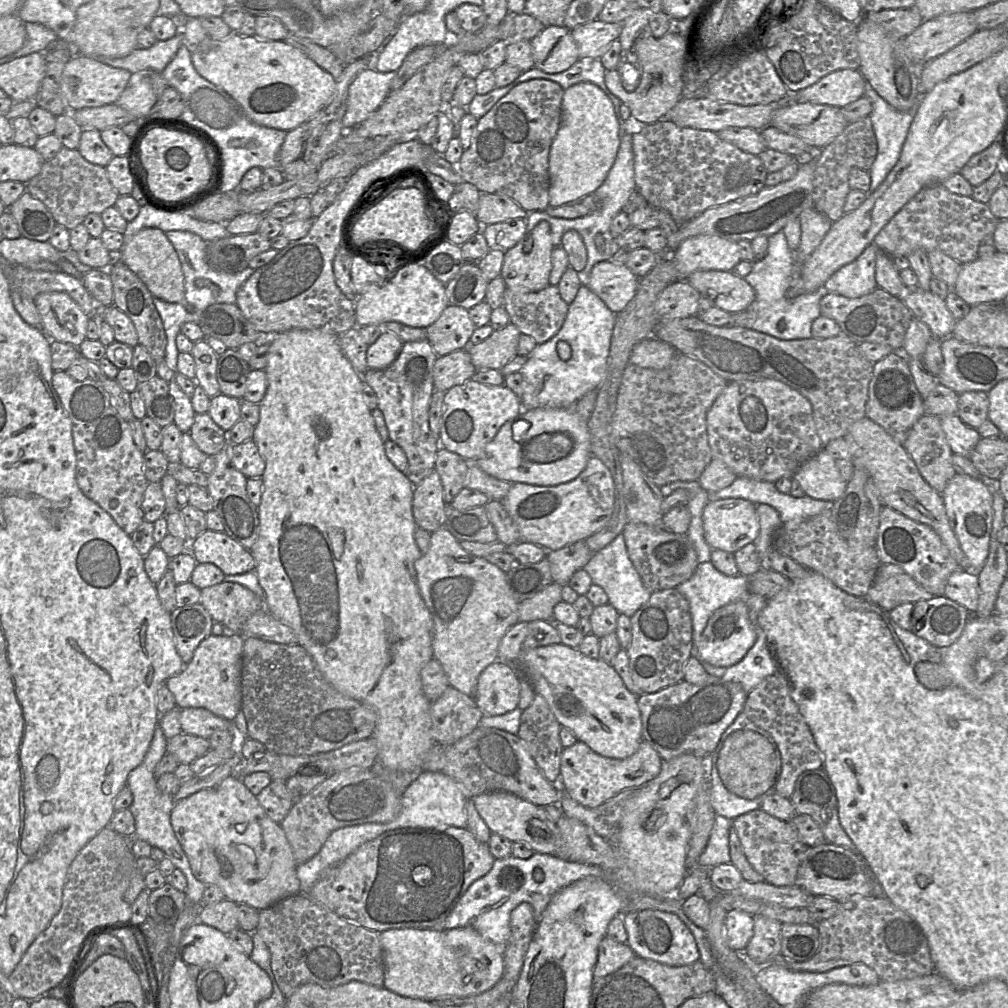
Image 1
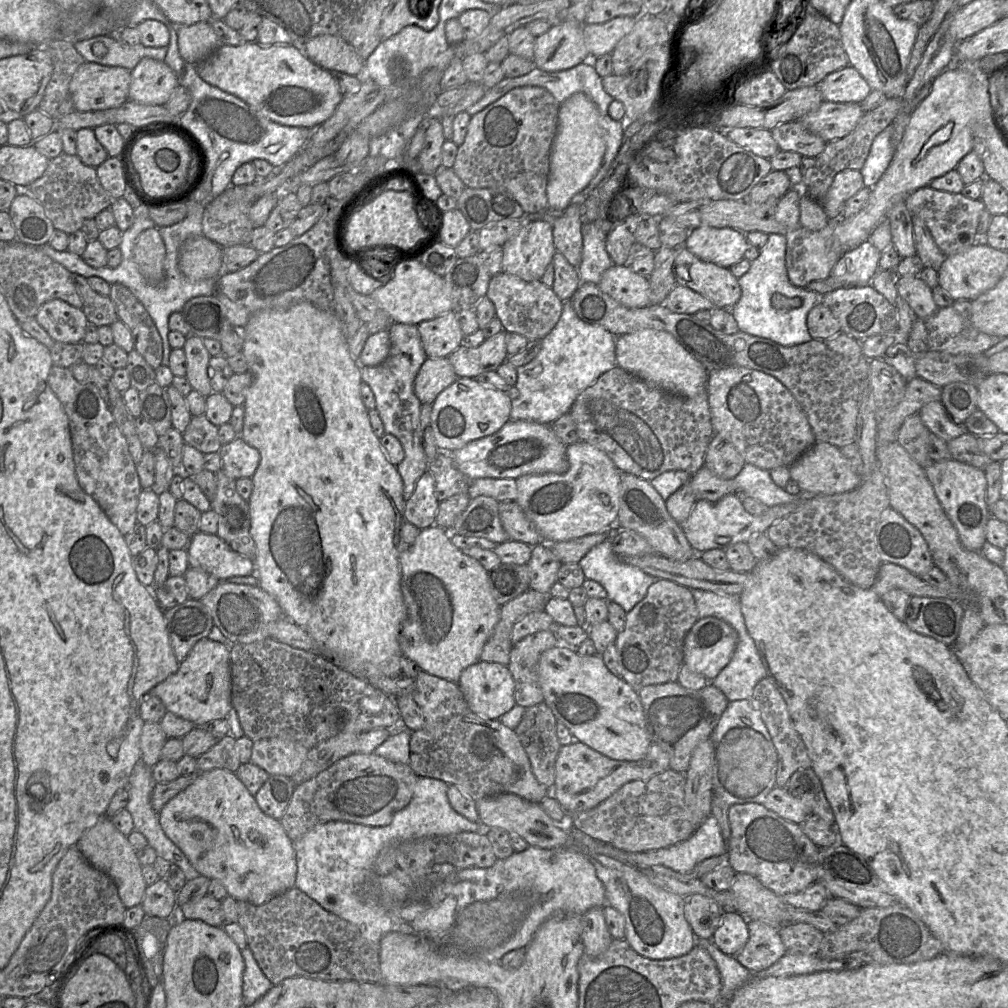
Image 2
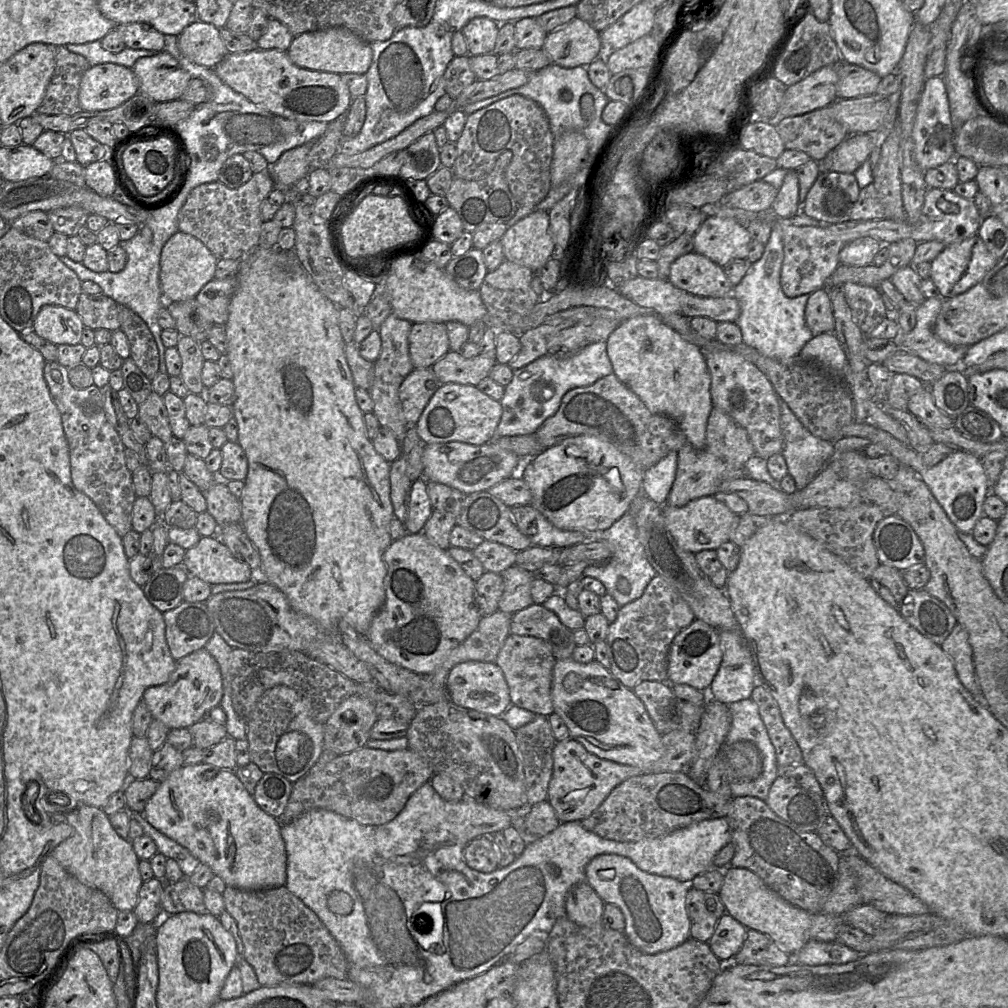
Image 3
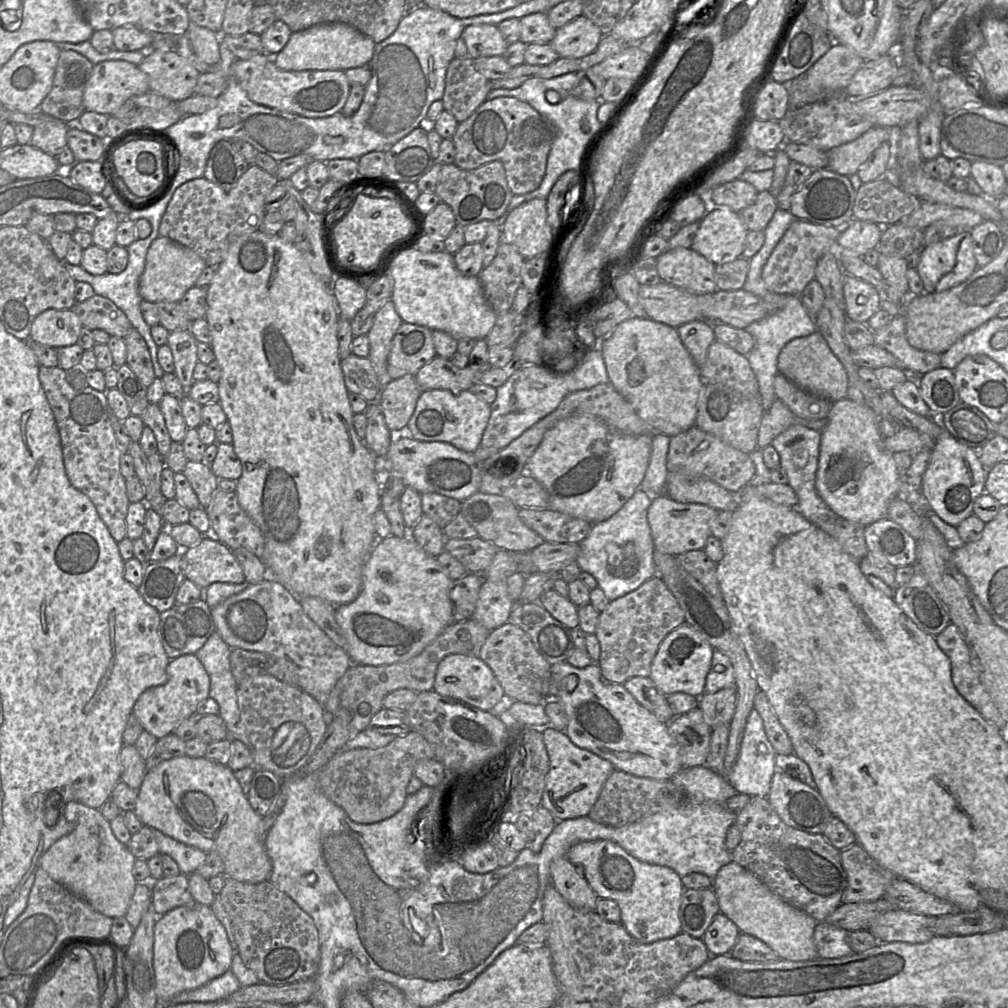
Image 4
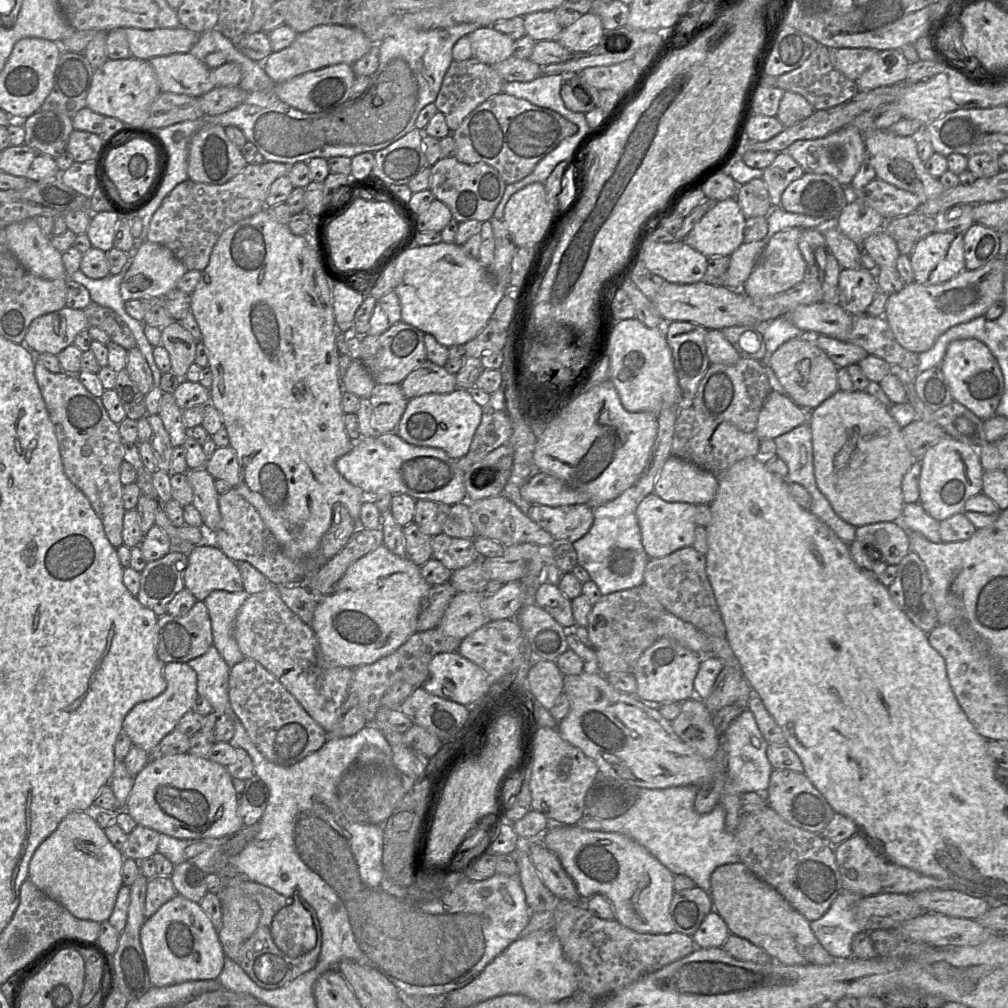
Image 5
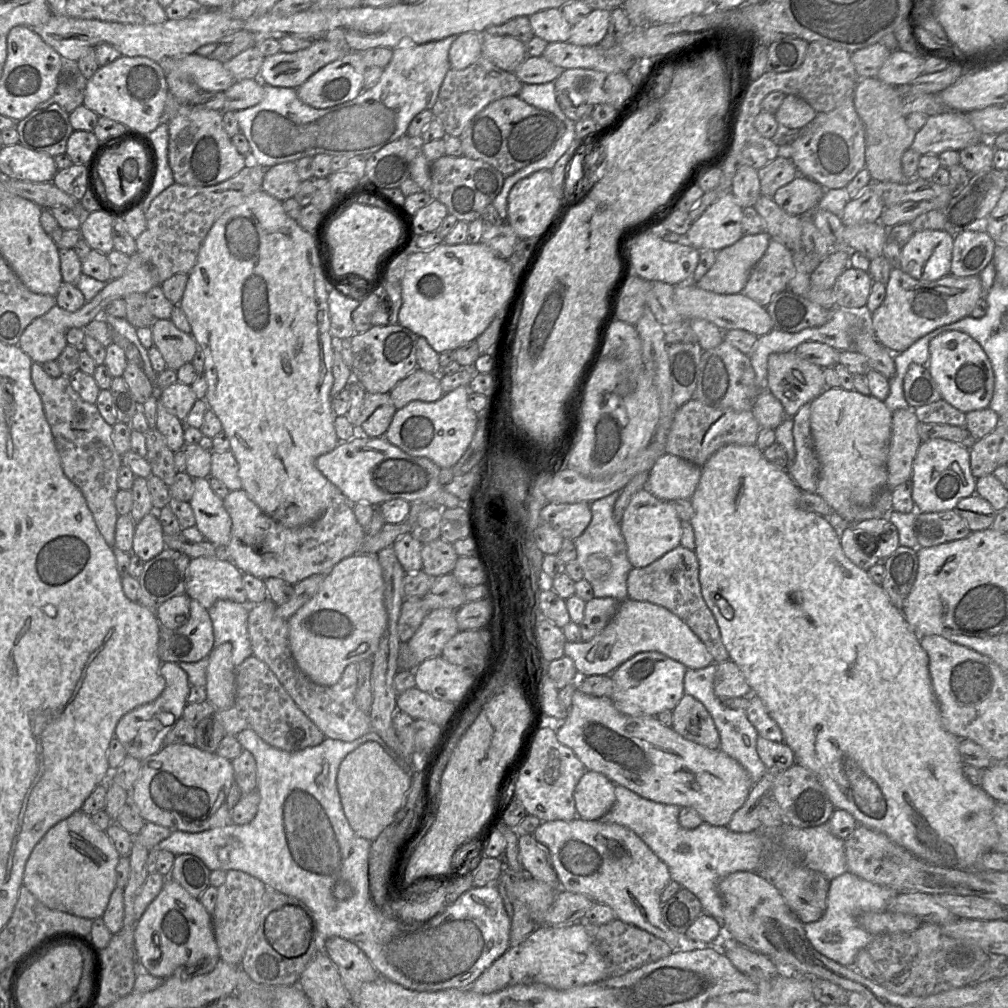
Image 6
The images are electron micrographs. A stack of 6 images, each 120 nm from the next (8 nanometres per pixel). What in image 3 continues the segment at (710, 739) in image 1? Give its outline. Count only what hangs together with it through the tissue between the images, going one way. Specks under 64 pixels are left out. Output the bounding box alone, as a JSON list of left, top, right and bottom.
[632,681,704,735]

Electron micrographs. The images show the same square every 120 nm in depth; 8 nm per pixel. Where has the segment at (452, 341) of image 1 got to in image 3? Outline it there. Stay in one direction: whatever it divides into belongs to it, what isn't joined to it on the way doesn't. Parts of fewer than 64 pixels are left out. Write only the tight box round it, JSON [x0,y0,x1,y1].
[409,322,449,368]

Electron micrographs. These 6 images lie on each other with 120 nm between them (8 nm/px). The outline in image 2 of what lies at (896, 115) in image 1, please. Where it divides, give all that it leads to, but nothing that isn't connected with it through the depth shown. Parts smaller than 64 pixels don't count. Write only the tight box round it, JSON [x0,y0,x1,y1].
[860,125,896,188]

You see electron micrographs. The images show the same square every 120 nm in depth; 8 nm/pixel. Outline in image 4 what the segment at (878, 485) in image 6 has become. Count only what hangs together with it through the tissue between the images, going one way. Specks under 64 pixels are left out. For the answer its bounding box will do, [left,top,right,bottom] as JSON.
[815,398,902,525]

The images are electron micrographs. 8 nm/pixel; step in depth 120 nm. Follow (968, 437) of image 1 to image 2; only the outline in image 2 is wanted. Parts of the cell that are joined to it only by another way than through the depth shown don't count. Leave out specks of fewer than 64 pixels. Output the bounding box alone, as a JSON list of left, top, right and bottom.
[917,401,967,442]

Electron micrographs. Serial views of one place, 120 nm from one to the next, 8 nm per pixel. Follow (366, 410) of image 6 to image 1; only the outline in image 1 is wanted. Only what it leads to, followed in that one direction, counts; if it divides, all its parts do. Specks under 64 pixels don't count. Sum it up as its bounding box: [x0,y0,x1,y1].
[433,349,477,391]

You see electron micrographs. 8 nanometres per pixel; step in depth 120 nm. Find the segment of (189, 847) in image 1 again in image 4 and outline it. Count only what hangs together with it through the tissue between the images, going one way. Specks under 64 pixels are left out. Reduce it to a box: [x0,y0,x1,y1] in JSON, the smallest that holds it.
[134,755,272,884]

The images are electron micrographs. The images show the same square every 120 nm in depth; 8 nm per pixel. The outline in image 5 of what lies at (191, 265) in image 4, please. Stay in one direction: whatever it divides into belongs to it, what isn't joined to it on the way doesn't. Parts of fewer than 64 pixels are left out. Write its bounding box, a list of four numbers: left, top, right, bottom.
[120,240,188,301]

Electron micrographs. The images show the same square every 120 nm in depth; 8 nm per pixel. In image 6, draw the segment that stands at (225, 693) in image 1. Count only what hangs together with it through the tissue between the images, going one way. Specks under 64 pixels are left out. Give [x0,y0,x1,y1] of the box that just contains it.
[114,662,190,761]

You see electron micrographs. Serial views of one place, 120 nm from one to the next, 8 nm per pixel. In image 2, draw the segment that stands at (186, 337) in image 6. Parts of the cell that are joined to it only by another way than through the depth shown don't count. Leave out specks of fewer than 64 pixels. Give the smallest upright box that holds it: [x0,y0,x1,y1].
[182,335,213,397]

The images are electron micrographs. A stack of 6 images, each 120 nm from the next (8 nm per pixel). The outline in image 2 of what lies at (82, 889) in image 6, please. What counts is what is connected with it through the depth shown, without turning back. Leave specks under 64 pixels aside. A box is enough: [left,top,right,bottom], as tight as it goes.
[75,817,147,909]

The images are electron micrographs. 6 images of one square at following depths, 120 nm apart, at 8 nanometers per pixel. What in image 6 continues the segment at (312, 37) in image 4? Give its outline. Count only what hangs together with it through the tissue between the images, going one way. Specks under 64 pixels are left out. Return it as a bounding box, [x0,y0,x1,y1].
[259,40,349,89]

